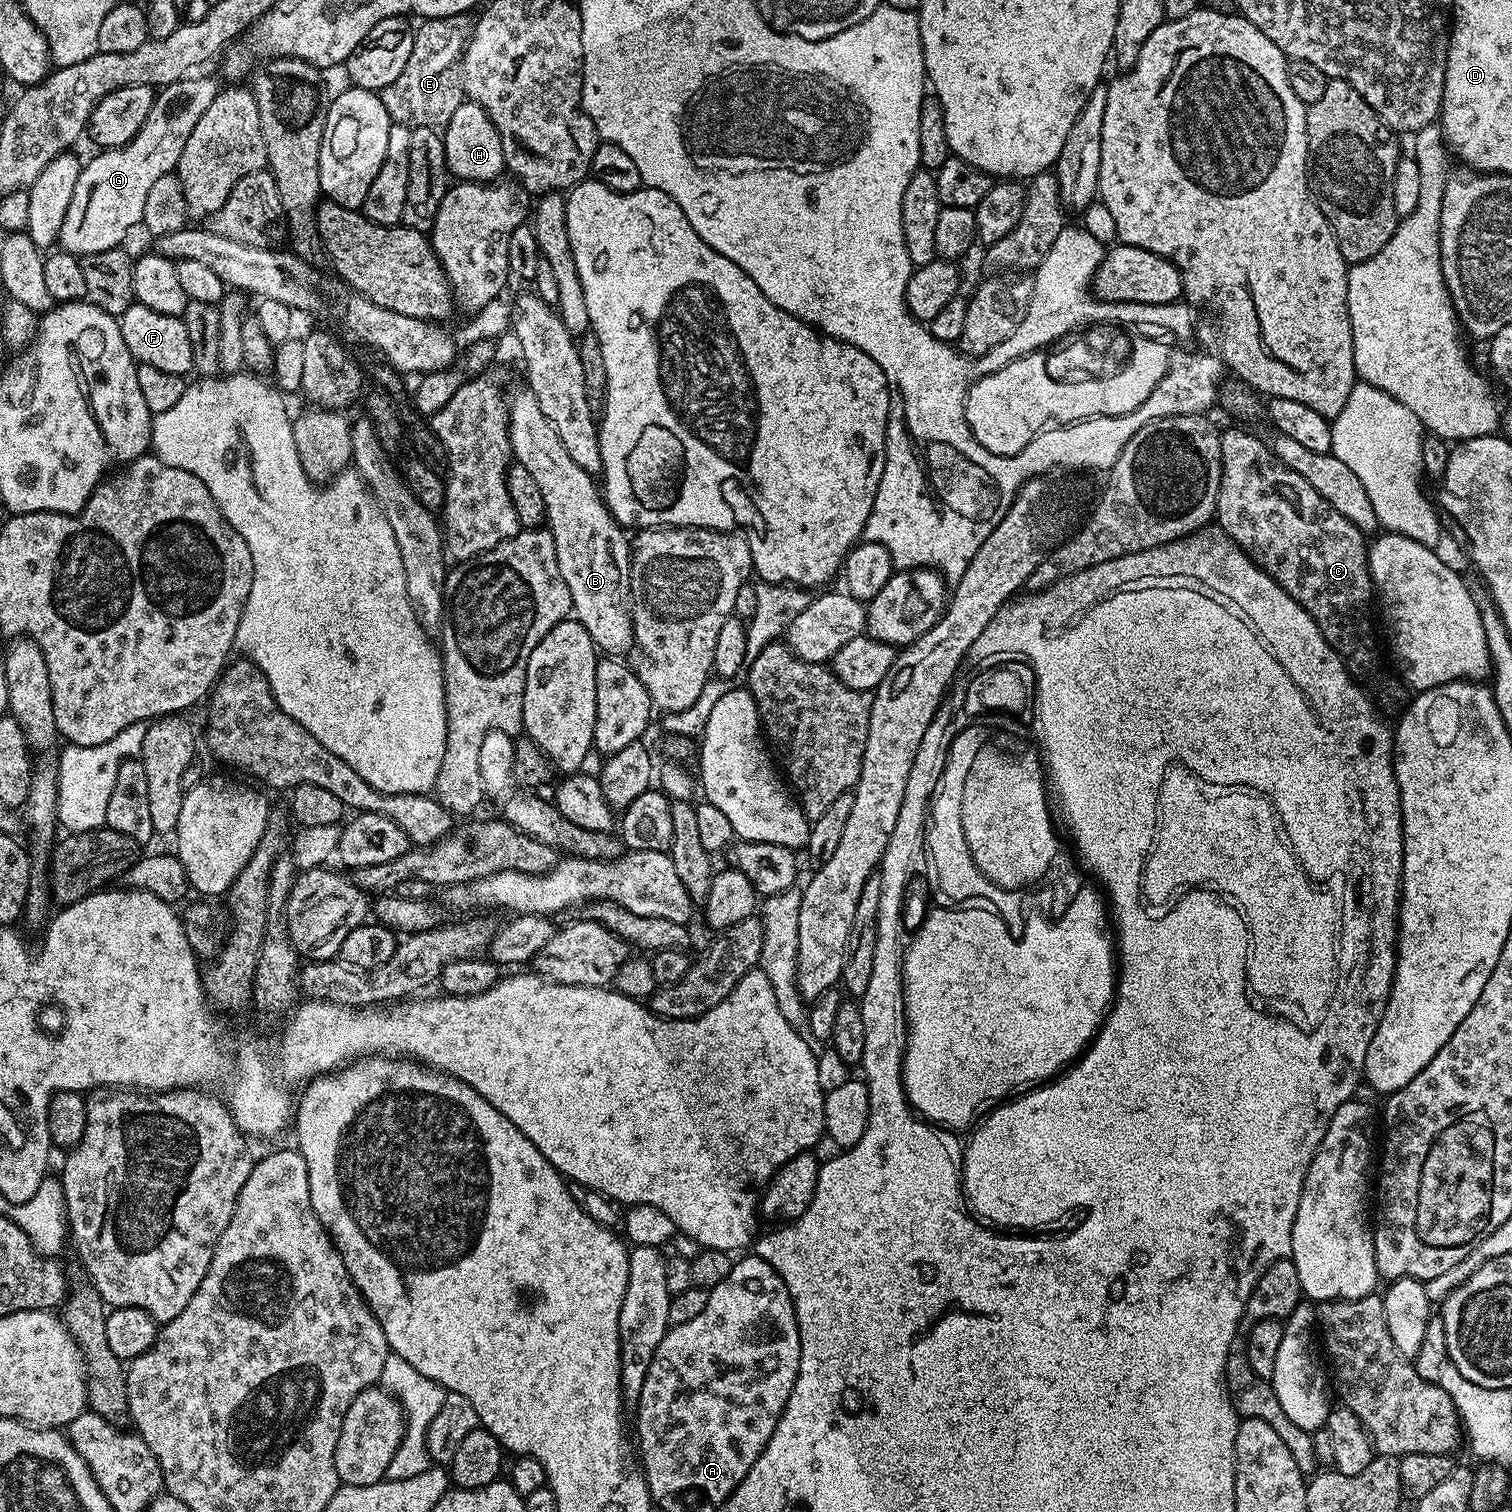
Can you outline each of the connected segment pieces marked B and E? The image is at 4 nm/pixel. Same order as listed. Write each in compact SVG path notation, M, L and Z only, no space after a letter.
M521 386L513 396L510 396L508 406L508 433L512 443L512 455L515 463L526 466L534 477L534 483L540 487L546 502L544 516L546 527L554 538L554 554L558 554L558 570L562 570L562 578L570 590L572 612L575 619L590 634L601 653L619 657L634 644L632 630L632 614L630 611L630 536L608 512L601 489L594 481L593 473L582 470L570 454L566 454L566 446L562 446L562 438L558 438L558 430L550 426L550 418L542 414L538 406L538 398L531 388Z
M468 14L424 18L415 25L416 37L410 62L406 62L402 74L398 74L398 78L394 78L390 86L380 89L378 93L393 124L401 124L411 129L437 130L443 130L447 126L454 110L458 110L458 106L466 99L460 67L473 27L473 17Z

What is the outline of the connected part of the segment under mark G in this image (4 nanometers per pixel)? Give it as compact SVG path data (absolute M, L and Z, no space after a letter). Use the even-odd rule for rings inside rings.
M189 74L159 89L142 130L138 130L132 141L121 148L97 151L97 156L81 167L70 207L62 220L58 244L63 251L83 258L118 248L135 228L141 227L142 210L154 181L162 178L162 174L176 171L186 141L194 126L198 126L198 118L210 110L210 102L222 90L222 84L214 77L196 75L200 74Z

